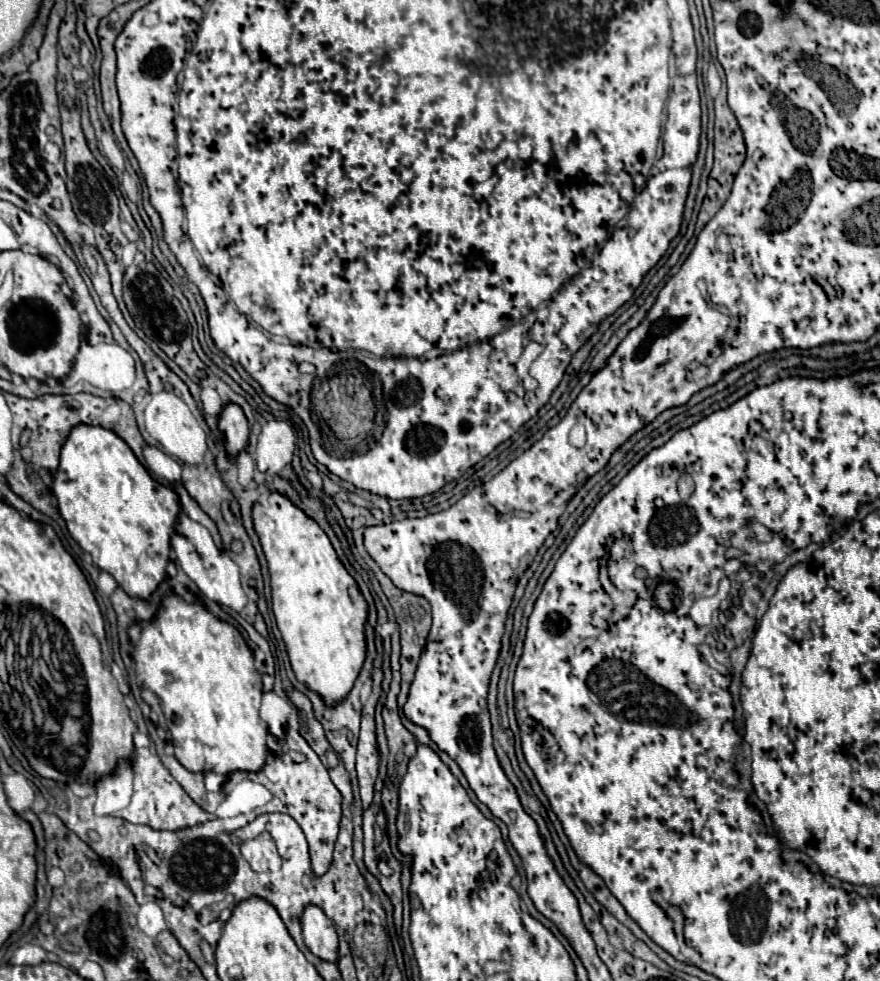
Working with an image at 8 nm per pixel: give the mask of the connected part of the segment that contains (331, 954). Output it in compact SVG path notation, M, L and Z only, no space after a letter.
M307 906L301 916L301 924L307 948L321 960L335 964L339 960L339 938L335 924L319 906Z

